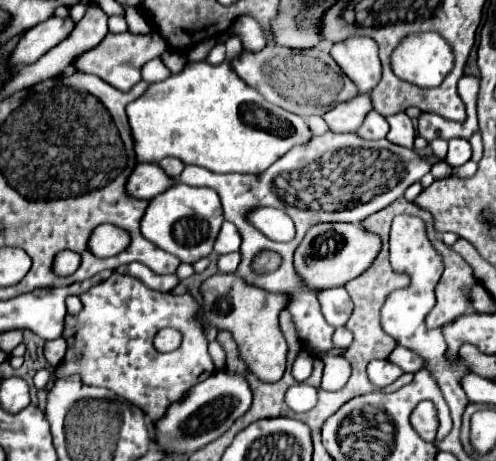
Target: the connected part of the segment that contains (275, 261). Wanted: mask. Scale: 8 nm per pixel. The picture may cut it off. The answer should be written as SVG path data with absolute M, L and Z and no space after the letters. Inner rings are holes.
M261 252L255 262L253 262L253 268L257 272L273 272L275 268L279 268L281 264L281 258L279 254L273 254L273 252Z

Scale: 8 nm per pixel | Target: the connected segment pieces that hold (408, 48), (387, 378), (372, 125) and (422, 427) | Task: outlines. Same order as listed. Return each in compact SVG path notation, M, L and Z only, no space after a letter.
M413 32L407 38L403 38L391 54L393 74L397 74L397 78L401 78L409 84L421 86L421 88L439 86L445 80L445 76L453 70L453 64L455 64L453 50L445 42L445 38L439 36L437 32Z
M373 360L367 366L367 374L369 374L369 380L377 388L383 388L387 384L393 384L403 374L403 370L397 364L389 362L389 360Z
M373 110L373 112L365 118L363 126L361 126L355 134L361 136L361 138L365 138L365 140L381 140L381 138L387 136L387 132L389 132L387 120Z
M421 402L413 414L411 414L411 424L415 428L415 432L425 438L425 440L435 440L435 434L433 434L433 404L431 402Z

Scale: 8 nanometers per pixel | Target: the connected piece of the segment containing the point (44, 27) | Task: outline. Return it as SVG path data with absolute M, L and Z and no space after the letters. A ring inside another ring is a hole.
M51 16L49 20L33 26L17 42L11 54L11 66L17 68L21 64L37 62L45 52L49 52L59 42L63 42L73 32L73 28L75 28L75 22L71 20L71 16L69 18Z

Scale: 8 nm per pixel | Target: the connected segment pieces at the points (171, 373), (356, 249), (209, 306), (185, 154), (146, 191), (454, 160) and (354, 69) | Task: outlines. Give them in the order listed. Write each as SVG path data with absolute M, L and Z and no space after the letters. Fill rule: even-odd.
M113 274L113 278L109 278L97 286L91 286L79 298L83 302L83 310L75 316L69 316L69 314L65 316L65 330L61 336L67 342L67 354L65 354L63 362L53 368L55 378L69 378L73 374L79 374L81 382L85 382L87 386L99 386L99 388L113 390L117 396L121 396L127 402L131 402L133 406L141 408L143 414L153 424L157 424L173 402L181 400L195 384L203 382L205 378L209 378L215 372L213 360L207 352L205 328L199 322L199 304L195 302L193 296L189 296L189 294L175 296L171 292L167 292L167 294L153 292L151 288L147 288L133 276ZM169 326L183 334L183 342L175 352L161 354L153 348L153 338L161 328L169 328Z
M351 222L315 224L307 230L305 238L295 250L295 272L313 292L345 286L349 280L361 276L365 270L371 268L379 250L381 250L379 234L365 230L361 224Z
M237 274L211 276L209 280L205 280L201 294L205 298L201 320L217 324L219 330L229 330L249 370L263 382L277 382L285 372L288 352L287 343L279 328L279 312L289 306L289 300L283 294L269 294L261 288L249 286Z
M229 36L225 46L227 51L223 64L213 66L209 62L187 62L187 66L179 74L151 84L141 98L127 106L137 162L159 162L163 158L175 156L185 164L195 164L211 172L259 174L281 156L285 156L293 146L305 146L313 138L309 126L301 116L265 102L265 98L257 94L257 90L245 86L245 82L241 82L241 78L237 78L233 70L229 70L229 58L243 50L239 36Z
M137 164L127 180L127 192L133 198L153 200L173 184L175 180L169 178L159 164Z
M463 138L449 140L449 152L447 152L445 162L455 168L455 166L463 166L469 160L471 160L471 144L469 144L469 140L463 140Z
M351 36L335 42L331 56L355 82L359 92L371 92L381 80L381 62L377 54L377 42L373 42L373 38Z

